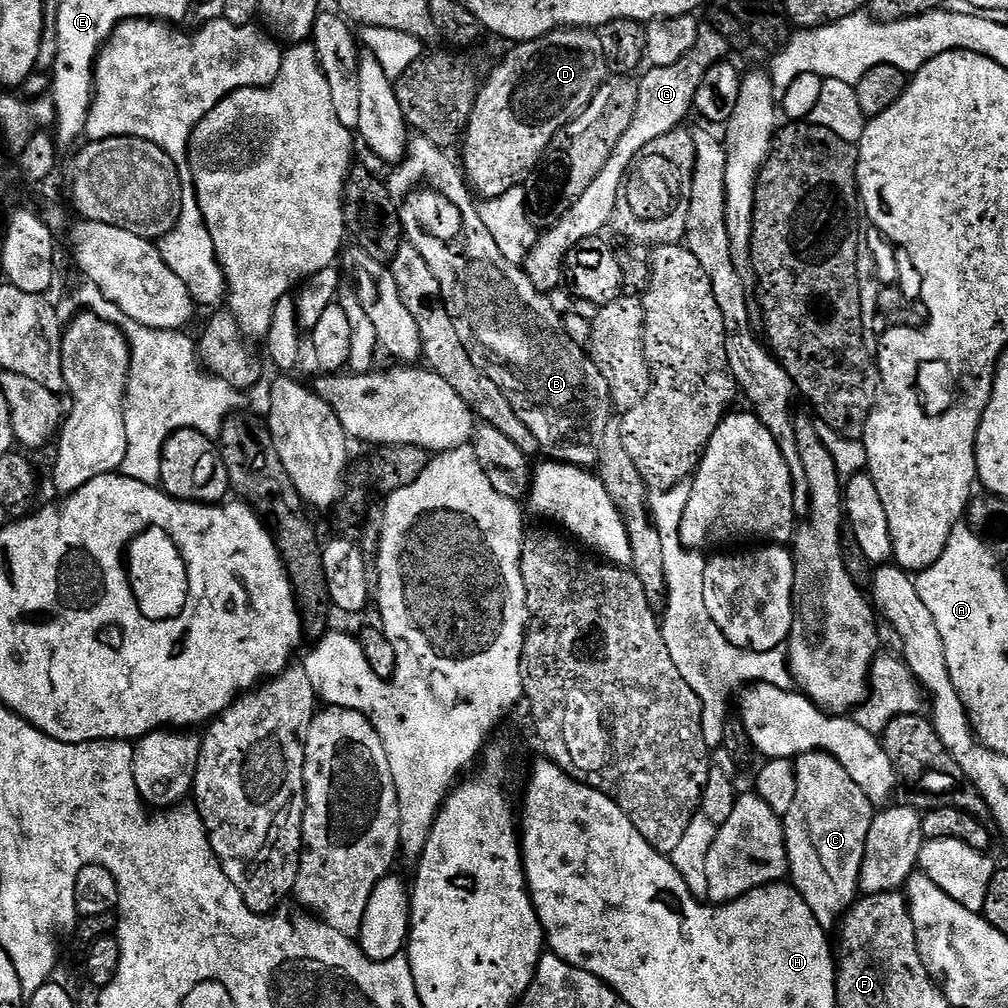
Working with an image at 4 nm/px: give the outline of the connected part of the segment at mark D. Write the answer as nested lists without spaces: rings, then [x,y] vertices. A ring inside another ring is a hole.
[[[555,28],[544,36],[517,43],[507,64],[486,80],[475,120],[470,120],[462,136],[462,172],[471,191],[485,201],[507,197],[508,191],[535,169],[554,136],[587,107],[609,76],[600,33],[591,28]]]

